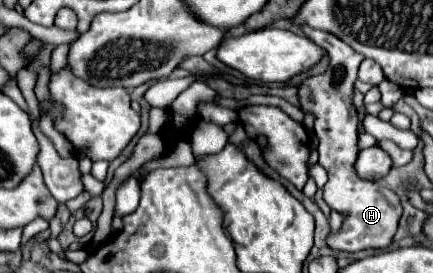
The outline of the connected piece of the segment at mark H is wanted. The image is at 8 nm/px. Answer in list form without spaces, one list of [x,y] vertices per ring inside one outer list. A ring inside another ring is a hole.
[[[301,28],[307,38],[311,38],[317,46],[327,50],[329,68],[313,78],[305,78],[297,86],[297,98],[301,112],[309,112],[315,116],[313,130],[319,138],[319,164],[327,170],[329,182],[323,186],[325,202],[341,210],[343,224],[339,232],[331,232],[327,236],[327,246],[341,252],[359,252],[367,248],[387,248],[395,236],[397,222],[401,218],[401,202],[395,192],[389,188],[377,186],[375,182],[365,182],[355,172],[355,160],[359,154],[357,146],[357,124],[359,116],[353,106],[353,84],[357,80],[357,68],[363,62],[363,56],[357,54],[351,46],[343,44],[337,36],[329,36],[329,32],[319,32],[313,28]]]

